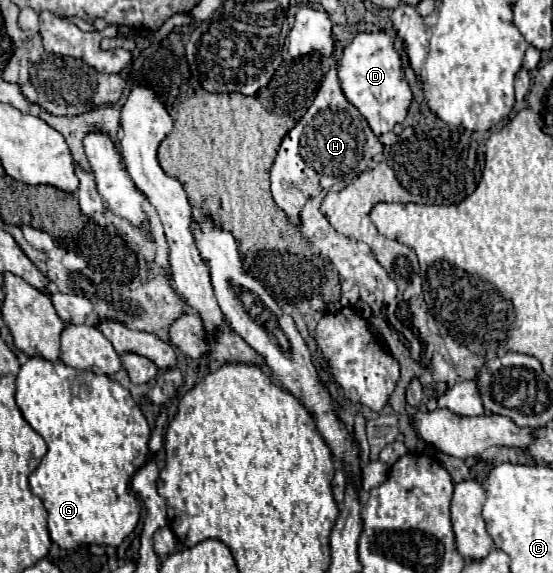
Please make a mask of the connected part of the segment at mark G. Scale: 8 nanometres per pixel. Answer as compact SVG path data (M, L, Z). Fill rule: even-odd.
M30 357L22 365L16 379L16 403L30 427L48 445L48 453L30 475L30 489L42 499L48 511L48 531L52 541L62 549L78 549L82 545L118 547L122 539L134 531L140 519L132 477L146 463L150 427L138 403L128 389L106 375L78 371L62 361L52 363L42 357Z

